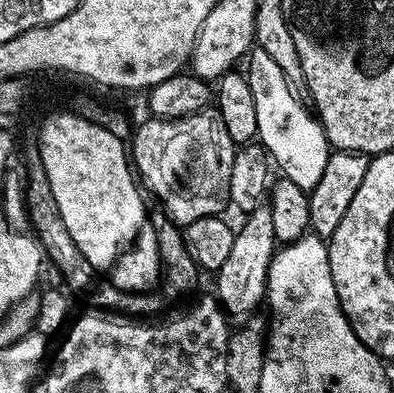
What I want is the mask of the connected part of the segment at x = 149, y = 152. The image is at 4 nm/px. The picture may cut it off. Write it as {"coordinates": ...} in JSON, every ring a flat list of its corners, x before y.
{"coordinates":[[206,109,188,115,182,119,146,118,142,127,136,128,131,140,131,159,135,171,143,180,144,186,154,191,161,198,163,206,169,210,169,215,180,225,188,225,191,221,199,221,203,217,221,215,224,207,230,206,229,186,231,185,231,165,235,144,223,125,221,116]]}

